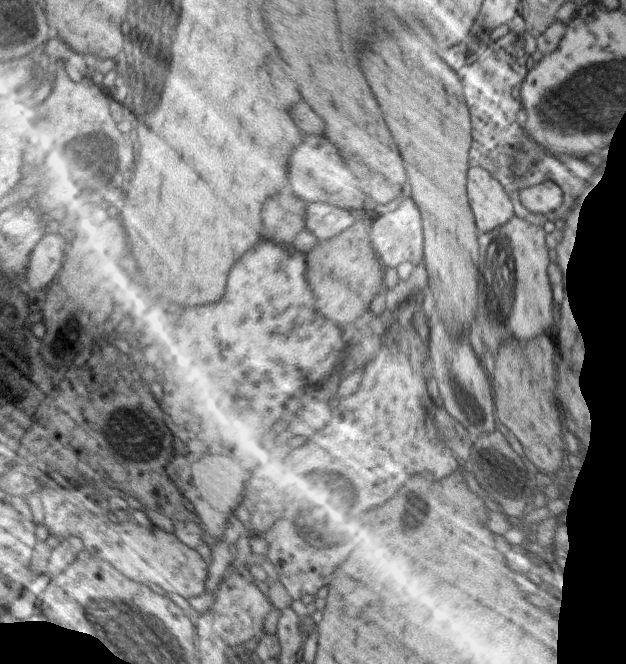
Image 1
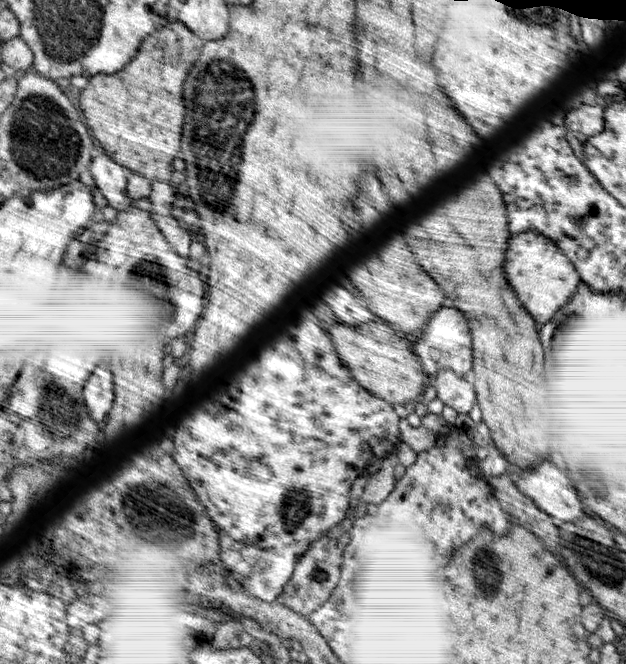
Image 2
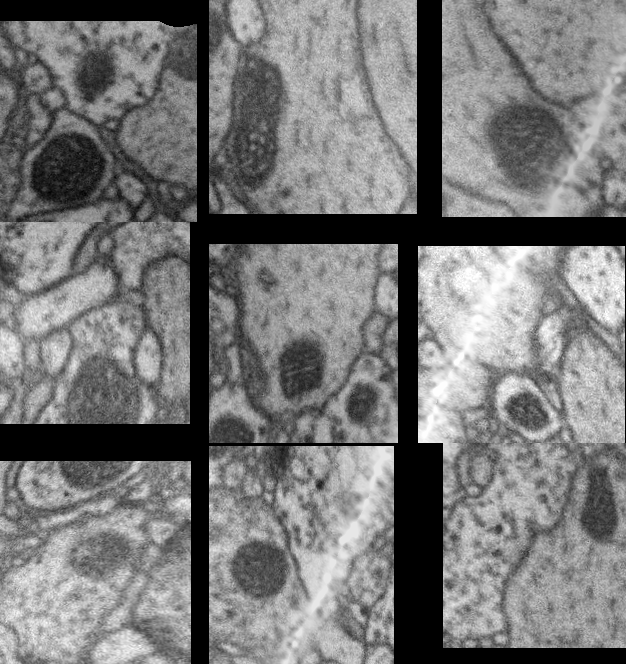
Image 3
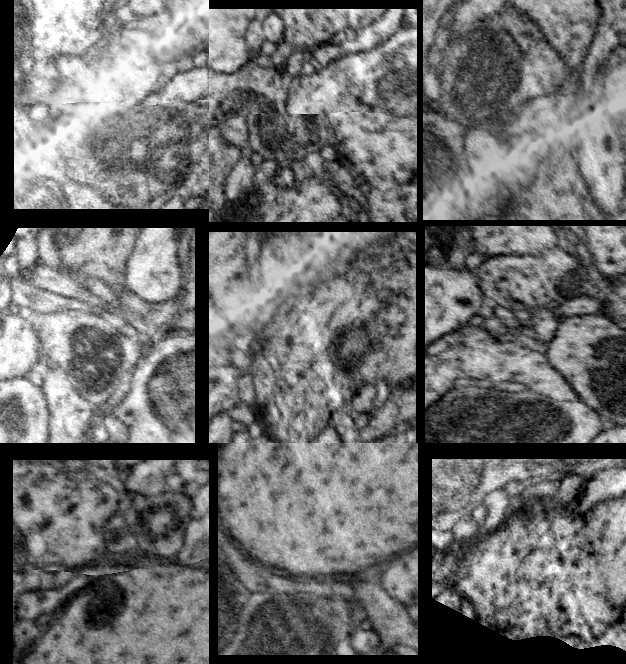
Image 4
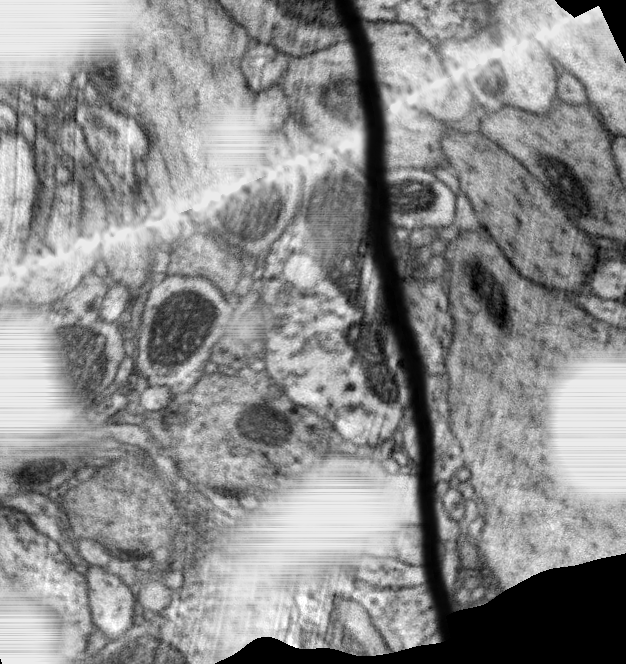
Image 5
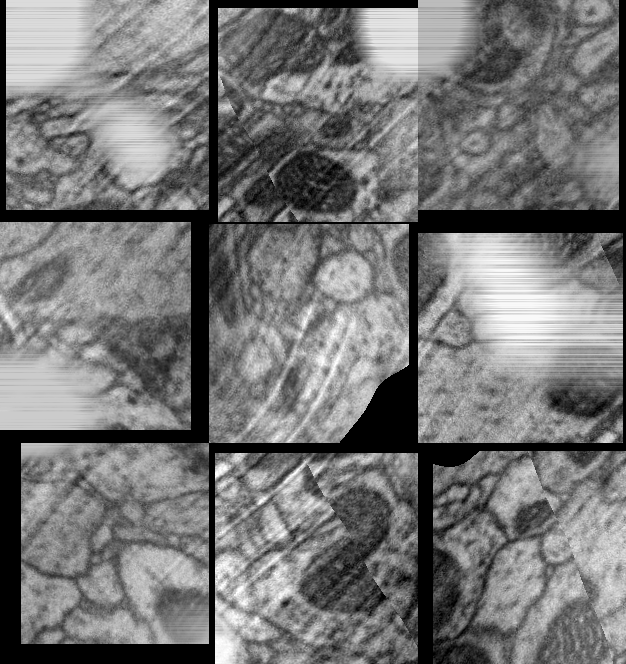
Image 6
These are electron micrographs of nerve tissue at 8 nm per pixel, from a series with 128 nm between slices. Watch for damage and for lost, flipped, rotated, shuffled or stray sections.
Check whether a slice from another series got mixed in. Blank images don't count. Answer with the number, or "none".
4

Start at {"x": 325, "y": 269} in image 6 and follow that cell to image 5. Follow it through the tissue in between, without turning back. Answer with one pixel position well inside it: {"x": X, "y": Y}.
{"x": 112, "y": 599}

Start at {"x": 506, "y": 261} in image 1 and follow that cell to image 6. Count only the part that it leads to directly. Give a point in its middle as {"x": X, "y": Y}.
{"x": 523, "y": 500}

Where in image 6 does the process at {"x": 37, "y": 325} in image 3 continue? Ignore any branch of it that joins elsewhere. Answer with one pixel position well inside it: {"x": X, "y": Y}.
{"x": 228, "y": 570}

